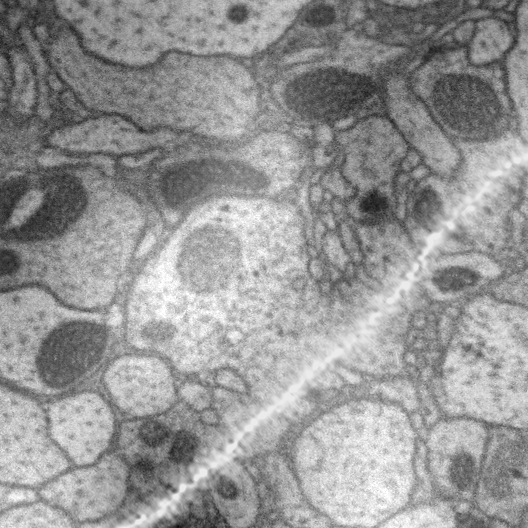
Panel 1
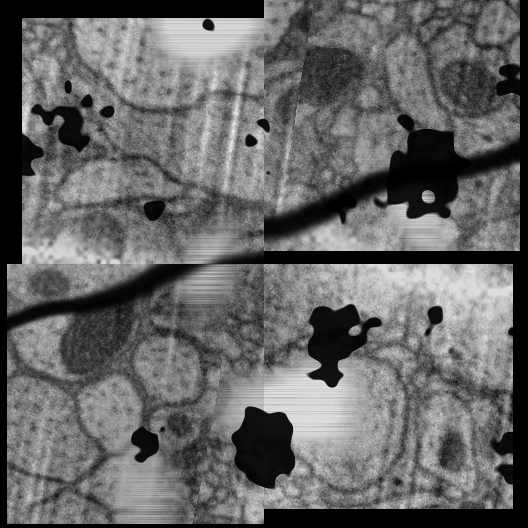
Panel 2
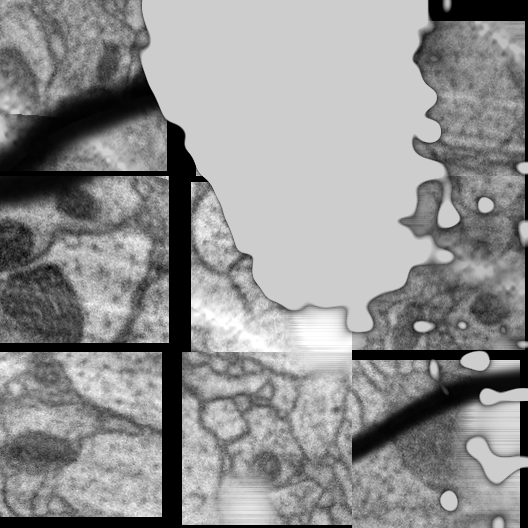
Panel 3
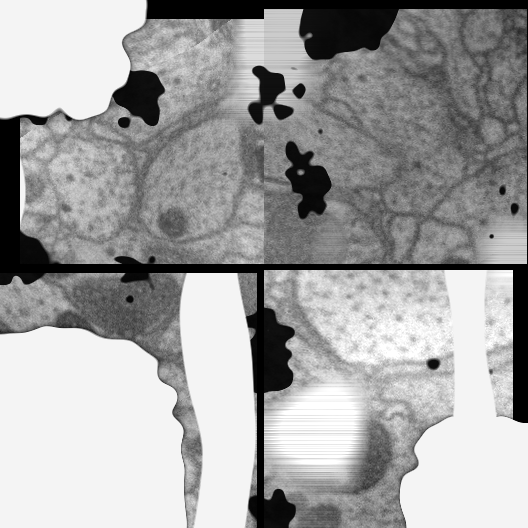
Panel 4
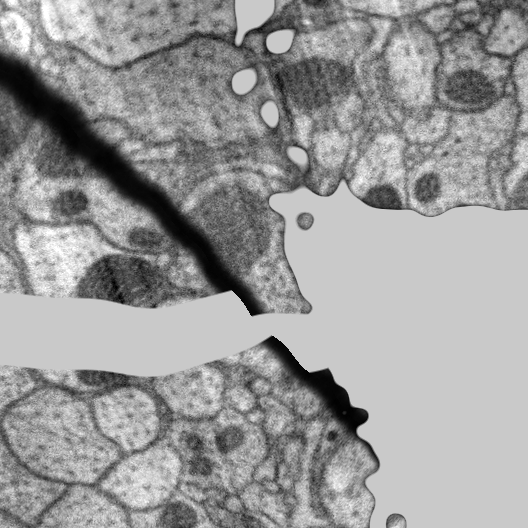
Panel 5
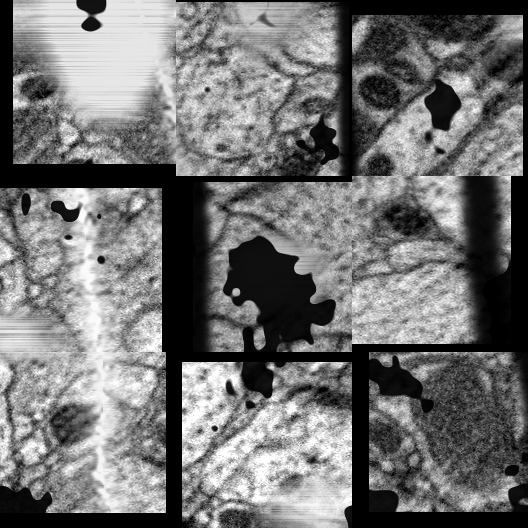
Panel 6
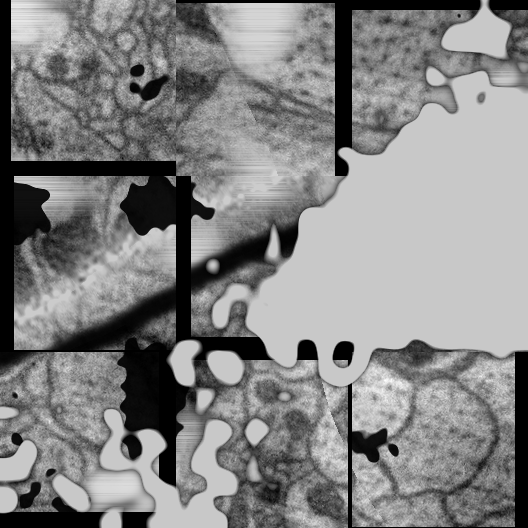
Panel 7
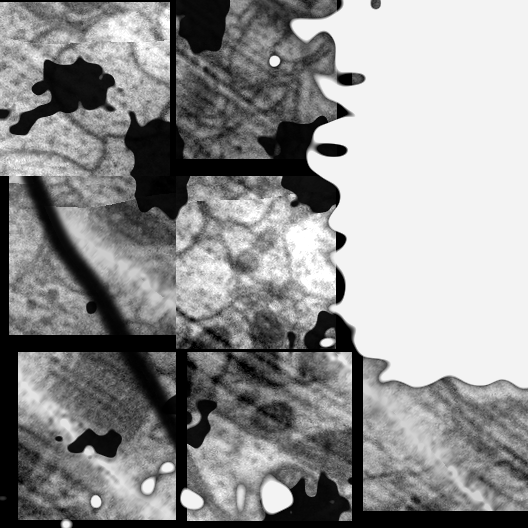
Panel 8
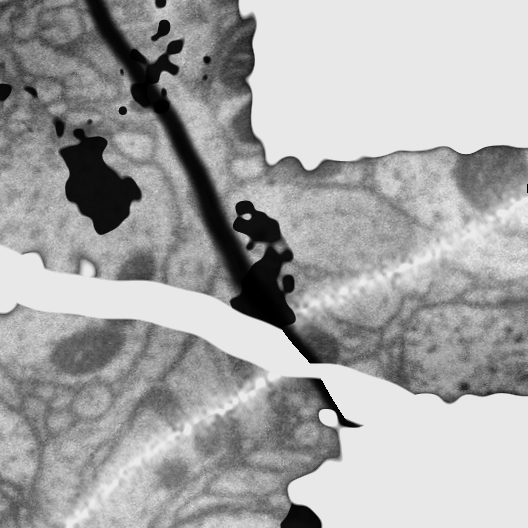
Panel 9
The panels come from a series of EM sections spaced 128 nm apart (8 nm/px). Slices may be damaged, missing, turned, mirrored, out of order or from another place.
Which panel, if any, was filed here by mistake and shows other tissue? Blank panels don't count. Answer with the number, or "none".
9

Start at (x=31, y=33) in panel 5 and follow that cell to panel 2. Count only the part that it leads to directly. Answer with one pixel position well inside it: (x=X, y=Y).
(x=51, y=73)

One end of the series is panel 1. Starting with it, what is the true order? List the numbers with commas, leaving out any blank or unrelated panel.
1, 2, 5, 3, 7, 8, 4, 6

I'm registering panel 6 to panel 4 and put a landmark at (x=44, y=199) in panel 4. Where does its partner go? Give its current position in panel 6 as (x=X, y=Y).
(x=303, y=111)

